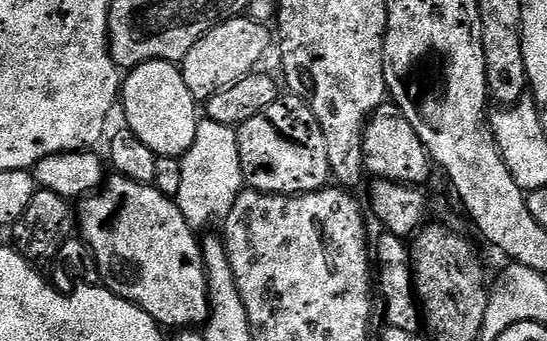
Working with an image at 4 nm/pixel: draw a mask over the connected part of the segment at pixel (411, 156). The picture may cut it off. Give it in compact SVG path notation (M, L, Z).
M393 103L379 105L367 121L367 129L363 132L363 158L367 164L366 172L372 178L393 181L396 185L423 187L431 177L431 169L433 173L433 162L417 131L413 131L413 123L409 123Z

